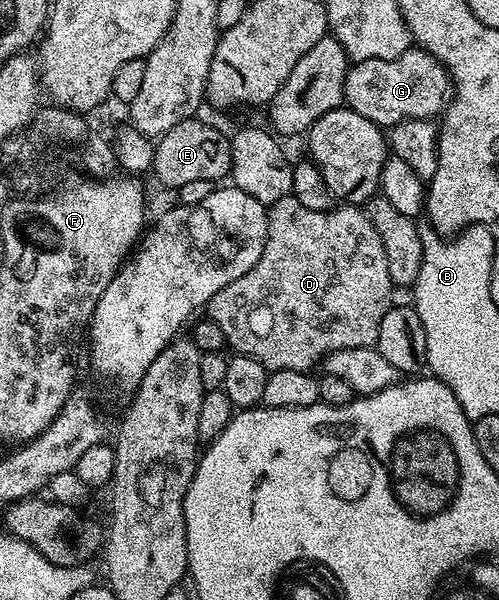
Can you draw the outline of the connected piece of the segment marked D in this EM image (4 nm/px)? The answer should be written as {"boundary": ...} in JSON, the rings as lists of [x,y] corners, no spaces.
{"boundary":[[[291,194],[280,198],[275,204],[269,205],[266,214],[266,241],[256,266],[252,266],[252,270],[248,270],[248,274],[228,282],[228,286],[224,286],[224,290],[212,294],[204,312],[212,322],[216,322],[216,326],[220,326],[224,330],[224,334],[228,337],[229,347],[231,349],[234,347],[233,351],[237,355],[254,356],[256,362],[260,362],[266,367],[267,372],[272,373],[276,370],[310,372],[313,369],[313,364],[314,367],[321,365],[326,356],[336,350],[373,348],[377,345],[380,322],[384,322],[384,314],[392,306],[390,291],[392,291],[392,285],[388,274],[388,258],[384,258],[384,242],[380,242],[380,234],[376,234],[376,226],[372,226],[369,216],[361,207],[334,206],[325,212],[317,212],[316,210],[308,210]]]}

